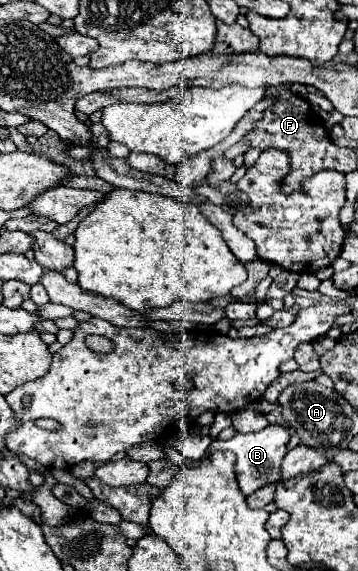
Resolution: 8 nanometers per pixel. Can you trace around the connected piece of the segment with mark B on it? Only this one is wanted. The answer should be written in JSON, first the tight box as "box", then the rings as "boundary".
{"box":[208,423,290,495],"boundary":[[[278,423],[278,425],[268,425],[266,429],[256,431],[256,433],[236,433],[228,441],[212,441],[212,447],[208,449],[208,453],[218,451],[218,449],[232,451],[236,455],[236,477],[238,477],[240,491],[244,495],[252,495],[260,487],[264,487],[268,483],[278,483],[282,479],[280,465],[282,465],[284,455],[288,453],[288,449],[286,449],[288,439],[290,439],[288,425]]]}

